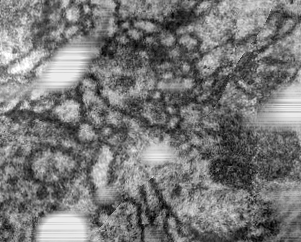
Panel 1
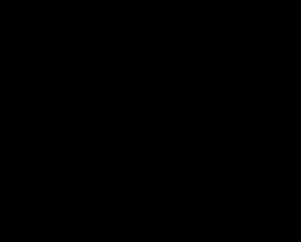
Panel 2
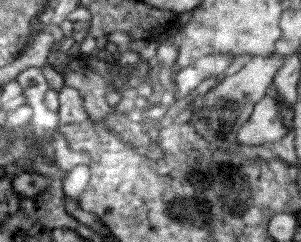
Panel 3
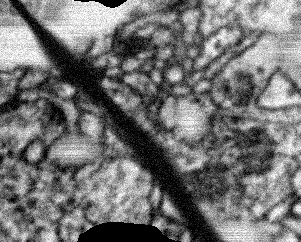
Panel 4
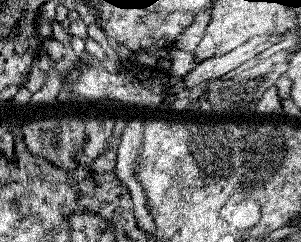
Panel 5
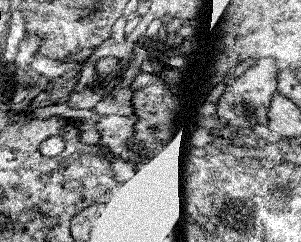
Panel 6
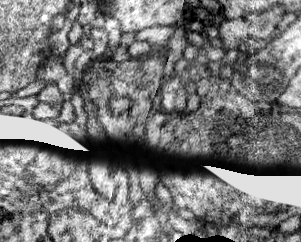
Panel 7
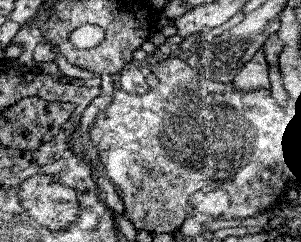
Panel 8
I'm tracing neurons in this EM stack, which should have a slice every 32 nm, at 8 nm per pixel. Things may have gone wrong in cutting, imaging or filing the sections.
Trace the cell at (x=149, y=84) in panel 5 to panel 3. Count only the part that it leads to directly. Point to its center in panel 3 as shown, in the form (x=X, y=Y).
(x=91, y=77)

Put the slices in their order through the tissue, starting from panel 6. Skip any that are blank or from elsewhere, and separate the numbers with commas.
6, 4, 3, 1, 7, 8, 5

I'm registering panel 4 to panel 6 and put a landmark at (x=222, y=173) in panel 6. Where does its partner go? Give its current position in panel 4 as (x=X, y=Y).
(x=174, y=148)

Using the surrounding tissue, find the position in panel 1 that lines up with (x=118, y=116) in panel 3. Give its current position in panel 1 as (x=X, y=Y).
(x=136, y=97)

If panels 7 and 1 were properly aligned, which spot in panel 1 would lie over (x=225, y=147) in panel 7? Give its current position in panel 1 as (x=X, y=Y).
(x=228, y=144)

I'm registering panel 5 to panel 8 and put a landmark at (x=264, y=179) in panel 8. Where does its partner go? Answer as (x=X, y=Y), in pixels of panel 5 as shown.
(x=292, y=187)

